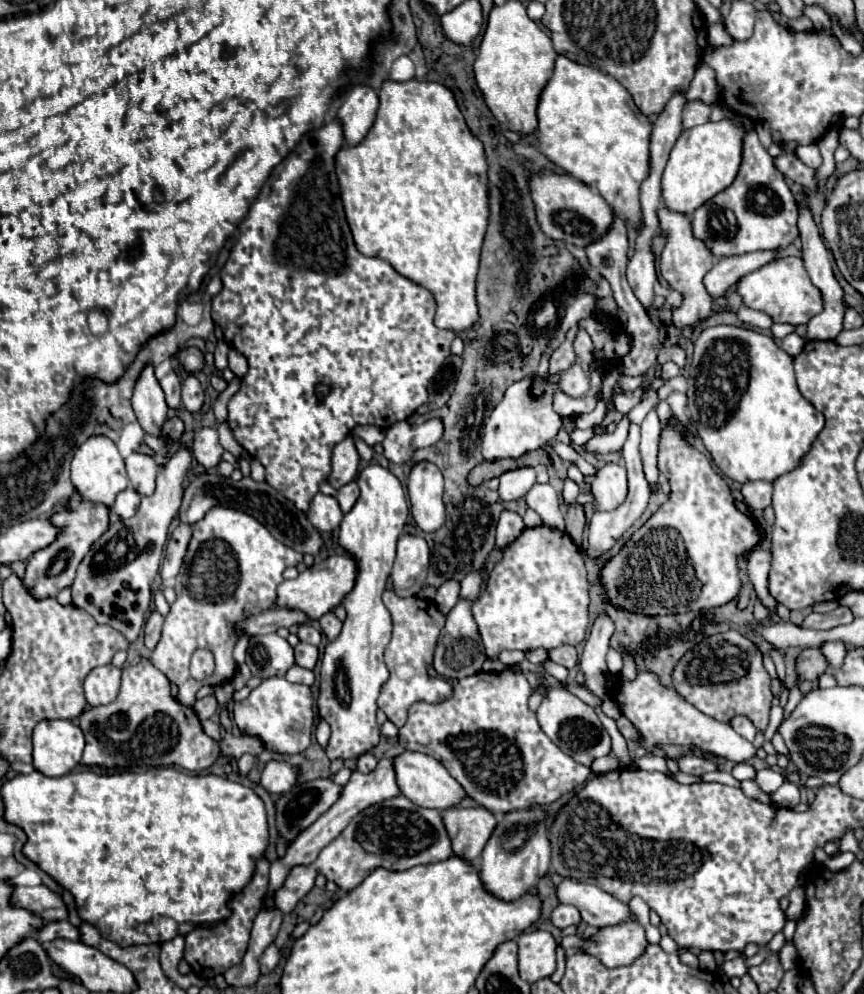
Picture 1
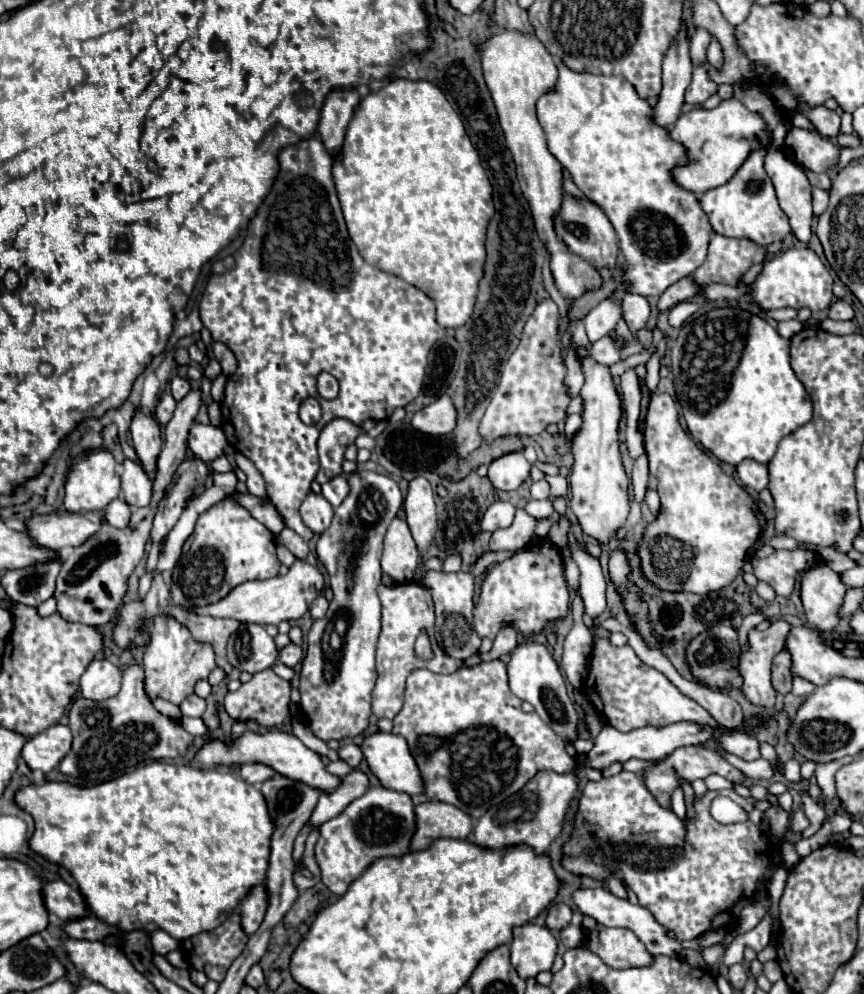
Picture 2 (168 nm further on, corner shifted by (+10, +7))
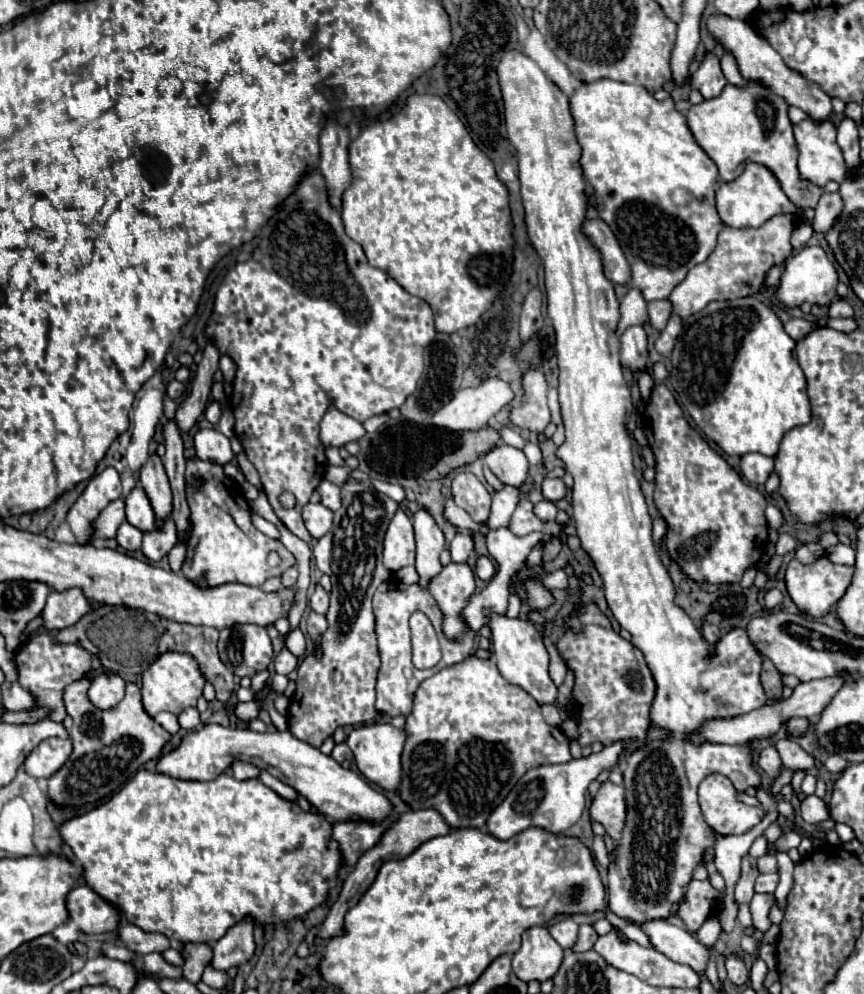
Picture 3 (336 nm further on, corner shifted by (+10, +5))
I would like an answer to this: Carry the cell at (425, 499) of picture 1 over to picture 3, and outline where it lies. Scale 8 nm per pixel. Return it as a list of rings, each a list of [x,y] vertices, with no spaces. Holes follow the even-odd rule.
[[[421,506],[413,512],[413,528],[415,528],[415,542],[417,542],[417,572],[421,576],[421,586],[427,588],[429,578],[437,576],[441,572],[439,554],[445,548],[445,538],[441,528],[437,526],[431,512]]]

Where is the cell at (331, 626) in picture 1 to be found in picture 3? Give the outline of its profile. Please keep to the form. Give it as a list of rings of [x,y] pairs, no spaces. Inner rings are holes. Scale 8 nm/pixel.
[[[317,584],[315,592],[313,592],[311,600],[309,600],[309,606],[317,614],[327,614],[327,610],[329,610],[329,594],[319,584]]]

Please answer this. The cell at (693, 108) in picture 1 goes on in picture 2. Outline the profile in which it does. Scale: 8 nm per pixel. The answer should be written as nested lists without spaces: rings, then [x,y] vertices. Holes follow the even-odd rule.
[[[695,68],[693,70],[693,80],[685,92],[685,102],[689,104],[703,104],[709,96],[717,94],[717,84],[709,80],[709,74],[705,68]]]

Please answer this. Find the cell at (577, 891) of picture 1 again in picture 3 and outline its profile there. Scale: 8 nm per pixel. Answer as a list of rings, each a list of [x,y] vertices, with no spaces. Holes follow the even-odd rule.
[[[647,920],[639,928],[649,936],[653,948],[673,962],[691,966],[695,972],[703,972],[709,952],[687,930],[671,924],[669,920]]]

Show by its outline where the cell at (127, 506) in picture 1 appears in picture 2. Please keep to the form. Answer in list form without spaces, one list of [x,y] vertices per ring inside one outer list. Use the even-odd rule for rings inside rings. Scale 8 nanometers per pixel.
[[[121,498],[113,500],[105,508],[105,520],[113,524],[113,528],[125,528],[129,524],[129,516],[131,516],[131,506]]]

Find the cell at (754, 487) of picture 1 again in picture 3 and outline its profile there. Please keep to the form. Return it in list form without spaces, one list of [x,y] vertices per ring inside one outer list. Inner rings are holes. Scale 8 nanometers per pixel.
[[[763,454],[741,456],[741,474],[745,476],[747,482],[763,486],[771,472],[773,472],[773,458],[765,458]]]

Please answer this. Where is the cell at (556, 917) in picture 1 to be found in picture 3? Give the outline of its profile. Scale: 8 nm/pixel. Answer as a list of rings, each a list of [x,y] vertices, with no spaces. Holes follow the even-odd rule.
[[[563,918],[555,922],[553,926],[549,926],[549,932],[563,946],[563,950],[571,950],[571,946],[577,940],[577,924],[571,918]]]

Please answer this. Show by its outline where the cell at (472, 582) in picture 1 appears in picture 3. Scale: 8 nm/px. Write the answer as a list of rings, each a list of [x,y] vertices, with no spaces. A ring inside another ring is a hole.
[[[541,500],[541,502],[537,502],[537,504],[535,504],[533,512],[535,512],[535,516],[537,516],[539,520],[549,522],[549,520],[555,520],[557,508],[555,508],[555,504],[553,504],[553,502],[549,502],[549,500]]]

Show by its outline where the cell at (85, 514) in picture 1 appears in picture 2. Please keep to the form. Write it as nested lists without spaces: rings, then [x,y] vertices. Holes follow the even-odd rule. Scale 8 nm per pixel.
[[[51,560],[39,566],[9,570],[1,578],[1,586],[5,588],[11,602],[23,602],[25,606],[37,608],[41,602],[53,596],[59,568],[61,562]]]

